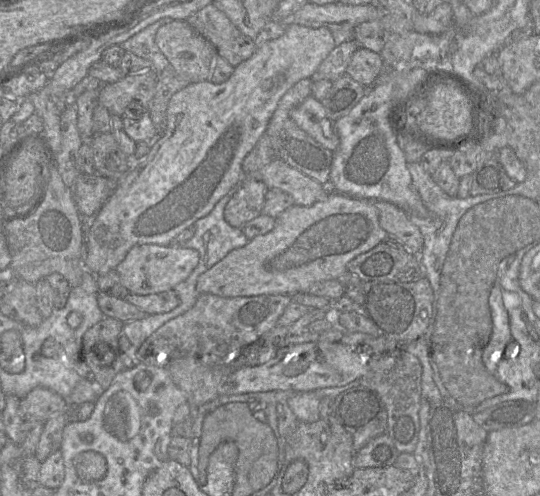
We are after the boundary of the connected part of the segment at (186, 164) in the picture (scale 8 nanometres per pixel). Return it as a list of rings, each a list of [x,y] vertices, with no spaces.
[[[290,24],[286,26],[285,33],[281,37],[260,43],[253,56],[234,67],[232,75],[225,82],[221,84],[214,84],[211,81],[190,83],[182,90],[176,92],[169,100],[167,106],[167,126],[163,137],[152,147],[144,159],[132,163],[129,171],[115,182],[115,189],[98,213],[91,220],[84,221],[84,268],[94,275],[115,270],[133,246],[138,244],[169,245],[183,230],[194,225],[200,218],[208,215],[221,198],[228,193],[232,193],[242,182],[244,178],[242,162],[258,140],[266,133],[269,121],[282,97],[302,79],[314,79],[319,66],[335,47],[332,32],[328,28],[311,28],[304,25]]]

